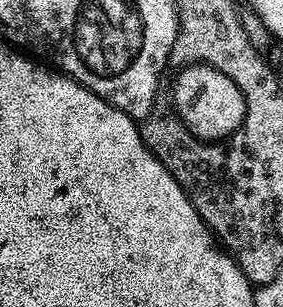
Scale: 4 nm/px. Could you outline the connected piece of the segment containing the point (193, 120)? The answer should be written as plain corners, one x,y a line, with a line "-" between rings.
204,63
188,64
178,73
173,87
173,107
197,138
215,143
238,129
246,115
246,101
238,85
229,76

